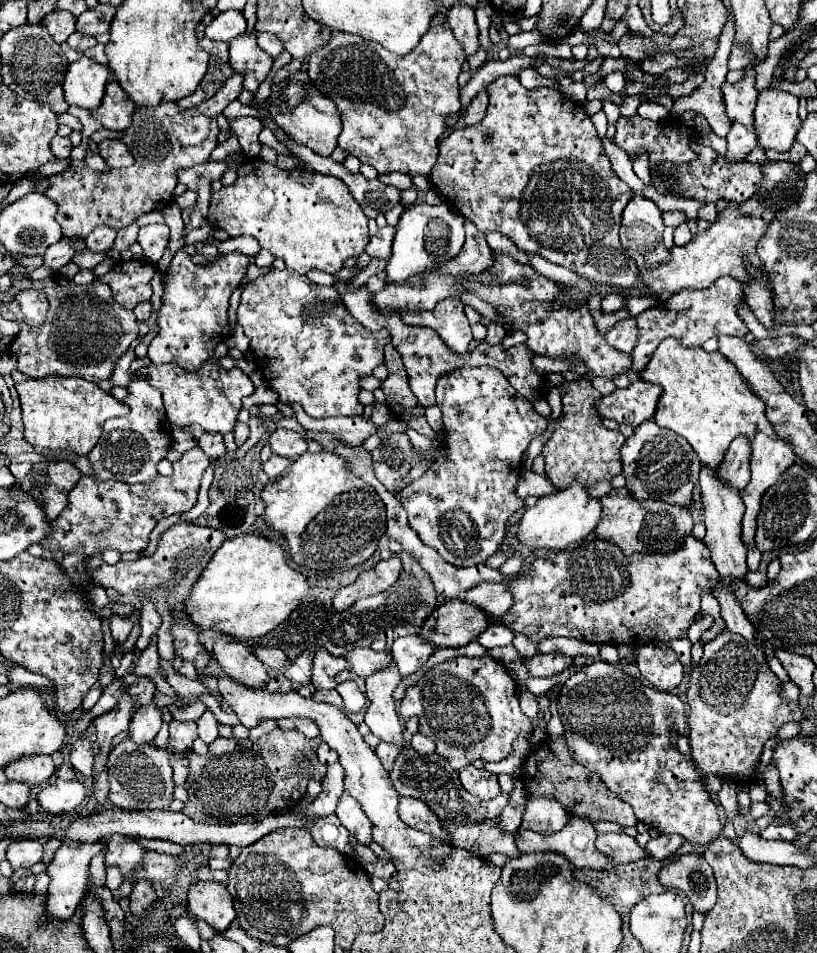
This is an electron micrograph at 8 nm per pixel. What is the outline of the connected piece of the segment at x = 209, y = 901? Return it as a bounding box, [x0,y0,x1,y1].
[187,881,235,933]

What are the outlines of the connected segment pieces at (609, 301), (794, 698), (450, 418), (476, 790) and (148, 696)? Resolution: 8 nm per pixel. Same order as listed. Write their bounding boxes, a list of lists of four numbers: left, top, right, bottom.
[[601,293,627,313],[781,681,799,703],[399,367,545,567],[459,767,501,799],[129,677,155,707]]

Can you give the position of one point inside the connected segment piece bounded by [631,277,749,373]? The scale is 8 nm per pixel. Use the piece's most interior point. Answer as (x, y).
(693, 316)

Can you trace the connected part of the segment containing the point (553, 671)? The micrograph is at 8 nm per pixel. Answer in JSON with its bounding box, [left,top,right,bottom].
[527,653,573,677]

